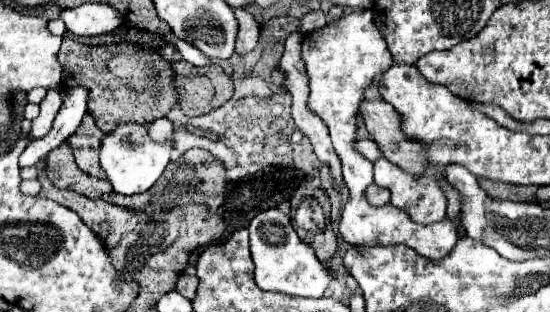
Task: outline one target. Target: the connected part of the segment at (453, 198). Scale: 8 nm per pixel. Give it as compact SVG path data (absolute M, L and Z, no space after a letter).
M444 182L444 192L446 192L446 198L448 198L448 216L458 216L460 196L456 194L456 190L452 190L452 186L448 186L448 182Z

